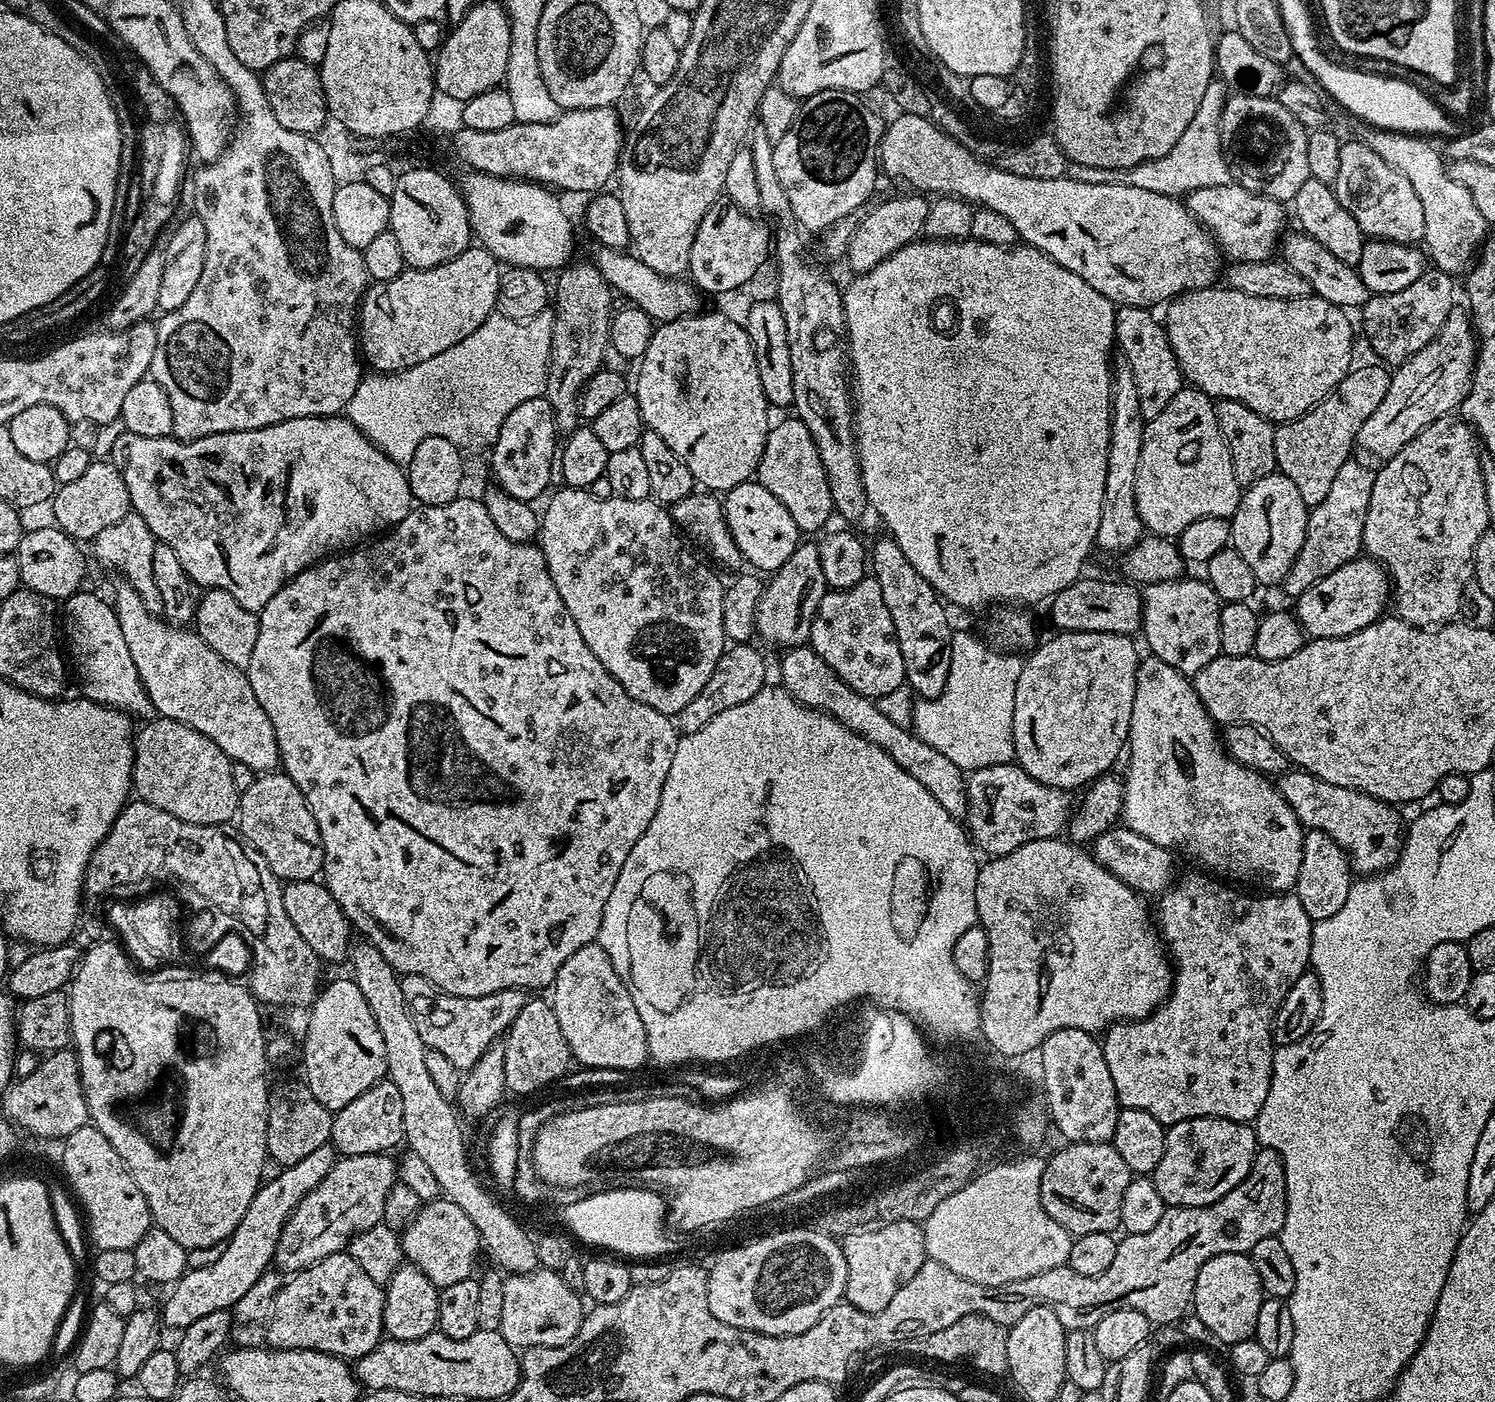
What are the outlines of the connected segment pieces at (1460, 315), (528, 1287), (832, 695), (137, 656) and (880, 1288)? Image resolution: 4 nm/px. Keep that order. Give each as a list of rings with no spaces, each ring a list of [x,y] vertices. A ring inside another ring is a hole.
[[[1454,310],[1442,322],[1442,330],[1434,339],[1422,346],[1418,354],[1409,360],[1403,360],[1390,378],[1390,390],[1386,390],[1386,398],[1378,402],[1378,410],[1362,422],[1362,430],[1358,430],[1355,447],[1383,462],[1394,458],[1406,442],[1410,442],[1430,422],[1441,420],[1443,416],[1455,413],[1461,402],[1468,396],[1472,385],[1472,371],[1476,368],[1476,350],[1478,337],[1469,313]]]
[[[537,1266],[532,1272],[504,1276],[503,1309],[499,1332],[517,1350],[566,1346],[578,1334],[586,1315],[581,1293],[561,1278],[559,1271]]]
[[[812,647],[790,648],[783,653],[780,660],[780,676],[782,687],[793,696],[799,704],[805,704],[807,708],[813,708],[815,712],[824,712],[827,716],[833,716],[838,722],[842,722],[851,732],[859,732],[869,740],[879,744],[888,751],[890,758],[900,764],[911,775],[938,798],[938,806],[946,810],[946,814],[957,818],[968,815],[968,790],[966,776],[958,766],[950,762],[944,754],[939,753],[933,746],[919,739],[912,730],[895,724],[882,709],[875,699],[863,696],[851,689],[818,656]]]
[[[120,582],[113,590],[110,603],[126,637],[126,650],[130,650],[134,666],[138,666],[144,692],[160,716],[198,730],[235,763],[250,766],[257,774],[281,767],[274,726],[266,718],[266,710],[258,706],[245,669],[218,658],[195,630],[169,624],[157,613],[146,610],[138,590],[127,582]]]
[[[914,1221],[892,1222],[863,1235],[847,1235],[842,1240],[842,1247],[846,1258],[844,1300],[867,1312],[882,1310],[886,1302],[922,1270],[928,1259],[924,1229]]]

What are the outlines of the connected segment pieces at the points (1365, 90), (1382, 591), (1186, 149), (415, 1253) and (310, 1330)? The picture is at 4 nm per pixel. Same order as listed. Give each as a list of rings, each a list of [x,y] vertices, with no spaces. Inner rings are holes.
[[[1308,52],[1302,64],[1312,64],[1312,68],[1320,72],[1320,77],[1316,81],[1317,85],[1344,109],[1368,122],[1367,125],[1377,129],[1412,134],[1412,96],[1421,96],[1425,92],[1419,85],[1410,84],[1398,78],[1386,78],[1340,66],[1332,62],[1331,57],[1326,54],[1316,56],[1316,52]]]
[[[1357,558],[1338,566],[1334,574],[1326,574],[1322,582],[1314,582],[1301,596],[1295,597],[1294,615],[1300,623],[1305,637],[1321,640],[1322,638],[1342,638],[1370,626],[1375,620],[1385,615],[1384,607],[1390,604],[1390,581],[1384,567],[1371,558]]]
[[[1214,78],[1206,91],[1202,94],[1201,105],[1197,113],[1186,126],[1185,133],[1178,138],[1174,146],[1160,158],[1150,159],[1132,168],[1106,168],[1085,166],[1082,163],[1070,162],[1065,168],[1065,176],[1069,180],[1093,183],[1094,185],[1126,185],[1135,186],[1140,190],[1154,193],[1165,193],[1168,196],[1193,192],[1209,186],[1220,186],[1231,183],[1228,164],[1225,162],[1224,152],[1221,150],[1221,114],[1225,102],[1230,95],[1230,89],[1225,82]]]
[[[443,1198],[421,1203],[400,1241],[405,1261],[422,1270],[422,1274],[426,1274],[426,1278],[430,1278],[430,1282],[439,1289],[469,1279],[476,1264],[476,1251],[479,1253],[482,1248],[474,1222],[470,1222],[470,1218],[466,1218],[464,1211],[454,1202]]]
[[[345,1250],[314,1262],[281,1283],[266,1344],[269,1348],[330,1352],[341,1358],[353,1352],[353,1357],[359,1358],[370,1354],[385,1336],[384,1288]]]

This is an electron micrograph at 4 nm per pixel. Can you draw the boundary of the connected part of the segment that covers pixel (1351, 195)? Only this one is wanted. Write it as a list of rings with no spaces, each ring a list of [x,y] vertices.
[[[1356,138],[1349,144],[1348,141],[1341,143],[1340,153],[1342,159],[1338,165],[1338,178],[1334,185],[1336,197],[1338,202],[1342,202],[1342,206],[1346,206],[1346,210],[1350,210],[1350,214],[1354,214],[1354,222],[1358,222],[1365,237],[1419,245],[1424,239],[1422,202],[1418,200],[1409,179],[1404,178],[1393,166],[1388,166],[1363,139]]]

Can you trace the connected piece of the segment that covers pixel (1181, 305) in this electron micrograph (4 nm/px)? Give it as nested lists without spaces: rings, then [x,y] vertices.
[[[1213,286],[1182,292],[1167,308],[1168,313],[1162,316],[1164,333],[1168,335],[1185,381],[1211,396],[1213,401],[1242,402],[1242,406],[1250,406],[1254,414],[1262,414],[1262,418],[1276,426],[1306,414],[1319,400],[1326,399],[1354,364],[1349,313],[1315,294],[1283,300]]]

